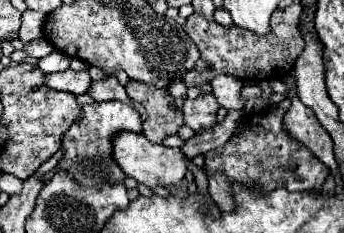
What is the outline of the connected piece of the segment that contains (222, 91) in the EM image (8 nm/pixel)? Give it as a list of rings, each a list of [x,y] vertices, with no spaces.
[[[218,75],[212,79],[212,95],[216,97],[218,105],[224,107],[224,109],[242,109],[244,107],[244,101],[242,101],[242,87],[244,83],[236,77],[230,77],[230,75]]]

